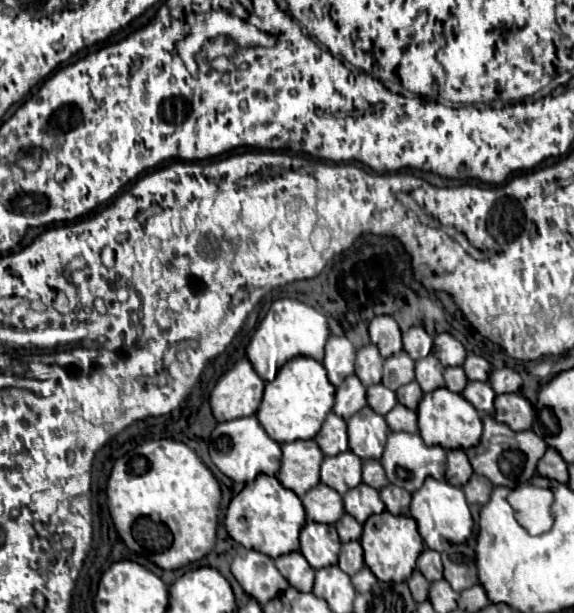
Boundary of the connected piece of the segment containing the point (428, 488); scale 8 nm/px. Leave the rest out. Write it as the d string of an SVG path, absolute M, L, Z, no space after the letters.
M426 479L422 489L412 493L410 517L416 519L418 531L424 539L426 547L434 549L434 551L444 551L446 547L450 547L454 543L464 543L472 535L472 527L474 527L462 487L450 485L446 481L436 481L436 479Z

